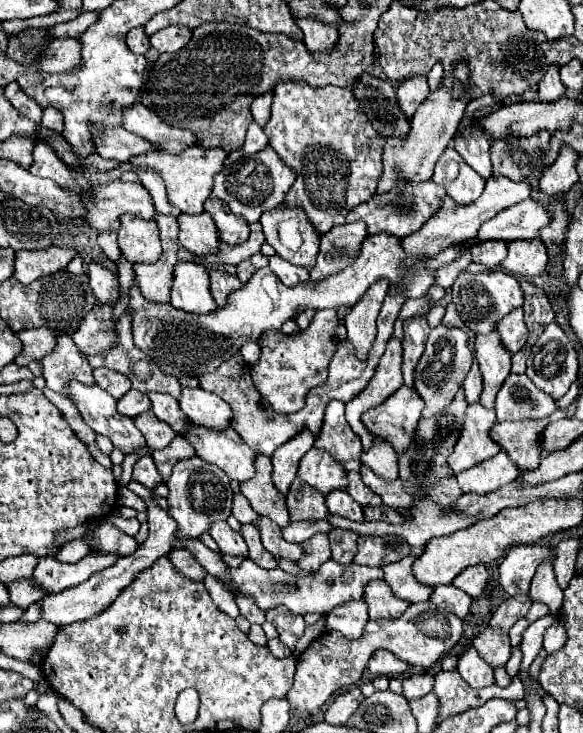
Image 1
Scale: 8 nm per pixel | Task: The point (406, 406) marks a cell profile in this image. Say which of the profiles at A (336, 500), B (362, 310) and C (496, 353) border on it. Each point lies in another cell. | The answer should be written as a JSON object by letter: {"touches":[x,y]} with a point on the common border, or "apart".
{"A":"apart","B":"apart","C":"apart"}

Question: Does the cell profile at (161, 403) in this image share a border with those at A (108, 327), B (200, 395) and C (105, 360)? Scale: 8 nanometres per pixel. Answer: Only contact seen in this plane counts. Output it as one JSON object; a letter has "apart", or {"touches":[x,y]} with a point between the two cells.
{"A":"apart","B":{"touches":[182,411]},"C":{"touches":[163,392]}}

